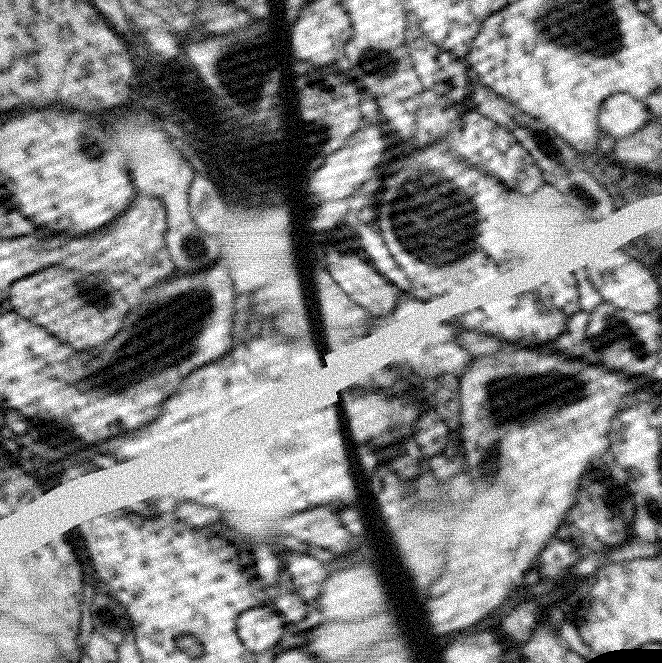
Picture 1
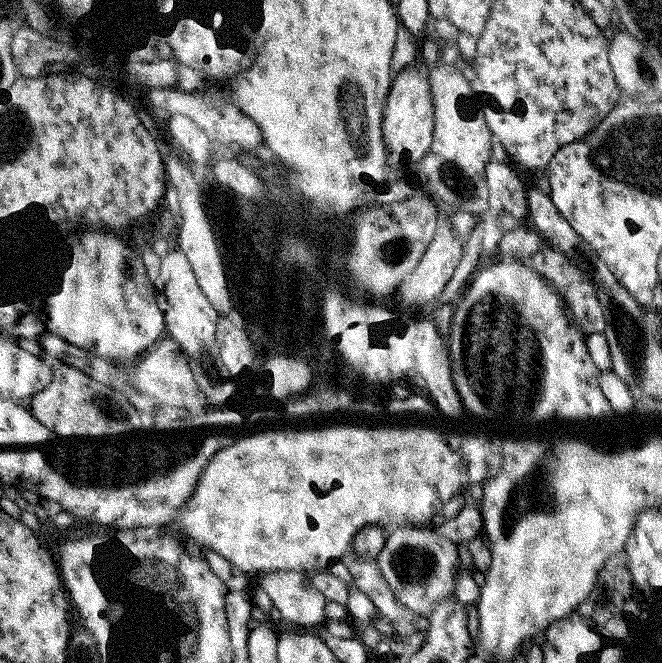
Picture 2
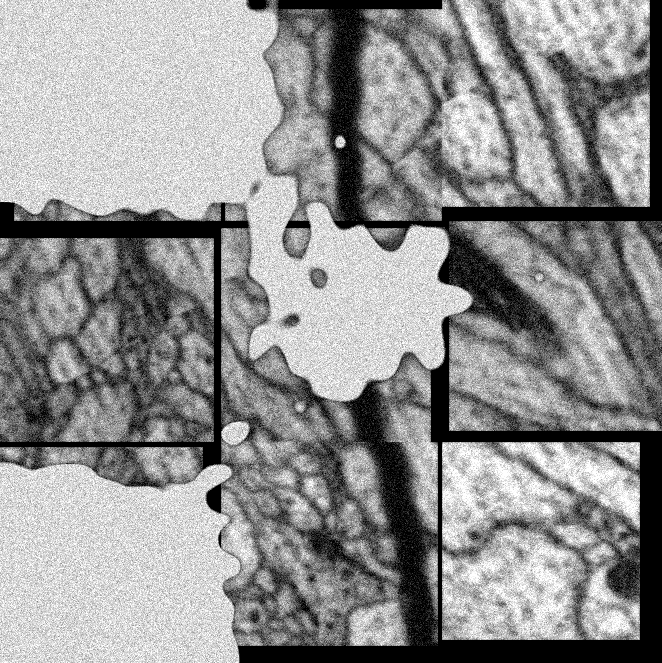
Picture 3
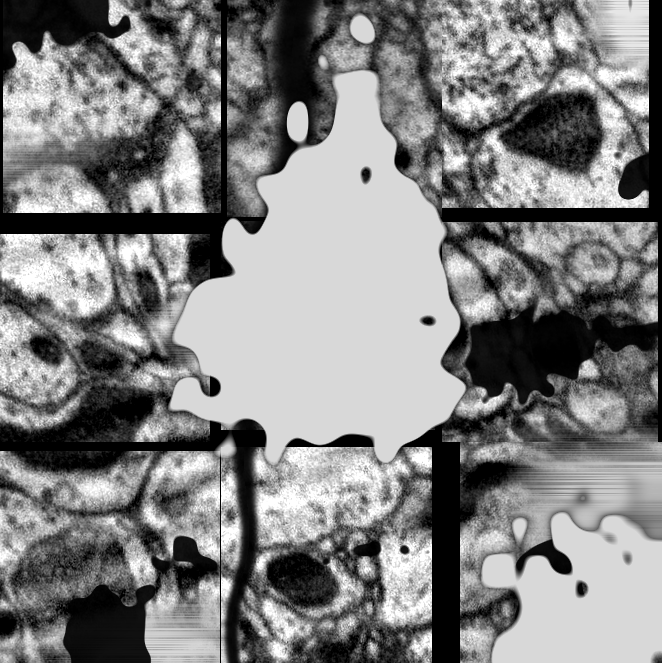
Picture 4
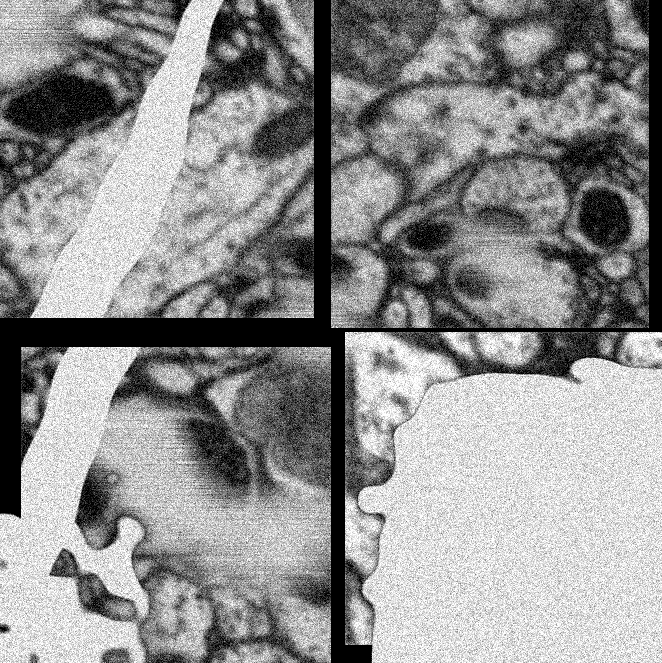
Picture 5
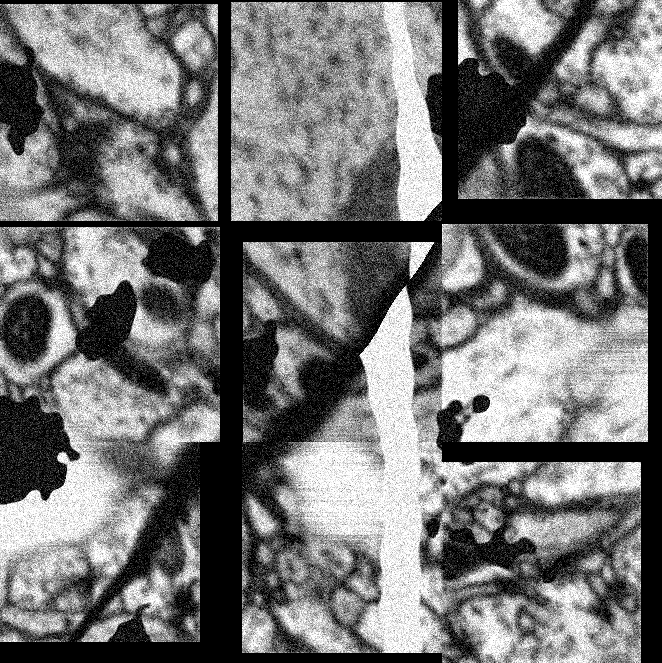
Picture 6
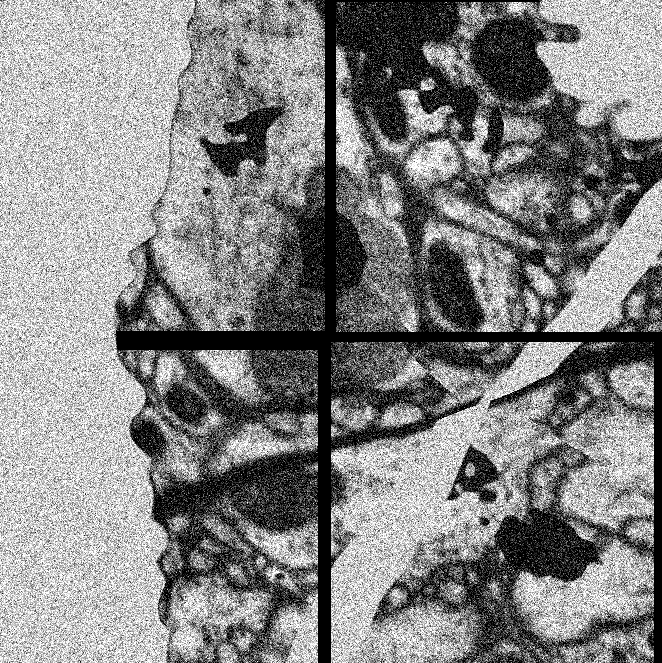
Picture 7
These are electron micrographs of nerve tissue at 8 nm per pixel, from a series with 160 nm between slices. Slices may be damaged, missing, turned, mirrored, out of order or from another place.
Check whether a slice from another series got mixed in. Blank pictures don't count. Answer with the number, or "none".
3

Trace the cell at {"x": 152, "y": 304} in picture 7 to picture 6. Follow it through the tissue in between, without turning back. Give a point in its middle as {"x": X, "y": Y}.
{"x": 260, "y": 302}

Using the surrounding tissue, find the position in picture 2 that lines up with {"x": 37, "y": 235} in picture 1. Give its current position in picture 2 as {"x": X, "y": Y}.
{"x": 61, "y": 346}

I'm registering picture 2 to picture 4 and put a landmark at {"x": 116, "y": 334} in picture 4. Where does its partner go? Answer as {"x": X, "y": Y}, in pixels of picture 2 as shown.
{"x": 170, "y": 381}

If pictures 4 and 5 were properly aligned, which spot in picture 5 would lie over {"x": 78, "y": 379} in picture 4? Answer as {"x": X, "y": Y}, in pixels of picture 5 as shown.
{"x": 460, "y": 206}

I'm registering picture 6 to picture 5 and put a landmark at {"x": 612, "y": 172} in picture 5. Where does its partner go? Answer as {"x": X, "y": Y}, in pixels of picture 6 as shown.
{"x": 5, "y": 373}

